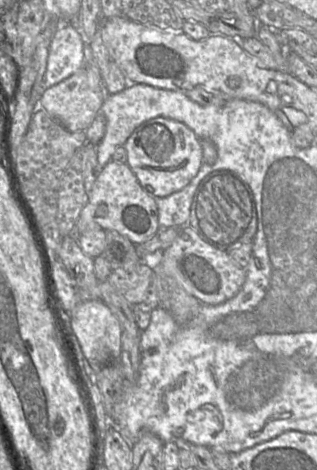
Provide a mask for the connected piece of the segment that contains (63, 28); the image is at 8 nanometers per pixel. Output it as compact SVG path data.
M59 21L48 47L46 88L73 75L83 65L84 40L81 33L70 23Z

